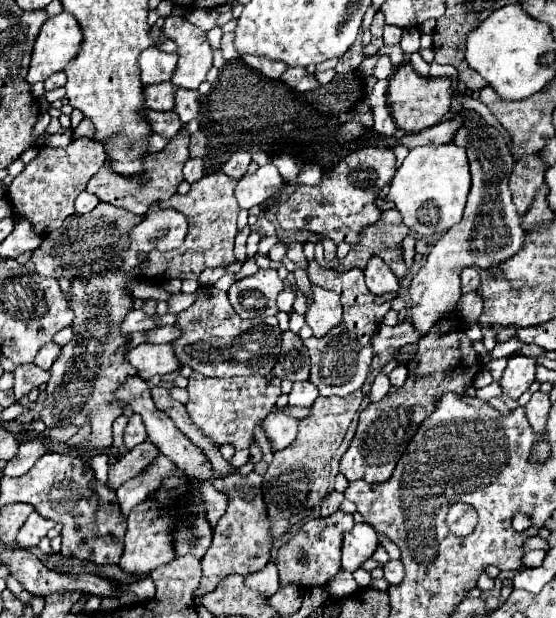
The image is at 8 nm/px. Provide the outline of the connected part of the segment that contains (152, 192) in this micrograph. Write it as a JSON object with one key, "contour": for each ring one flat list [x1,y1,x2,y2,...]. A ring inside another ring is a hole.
{"contour":[[182,128,180,134,176,134,170,144,160,152,160,154,148,154,144,158,144,174,142,176,120,176,116,172,110,170,108,162,90,178,86,190,90,194,96,194,102,202,114,204,118,208,126,208,134,214,144,214,148,210,148,206,152,202,160,202,160,200,168,200,170,196,176,194,178,184,184,180,182,174,182,166,188,160,188,144,190,144,190,136,186,134,186,130]]}

